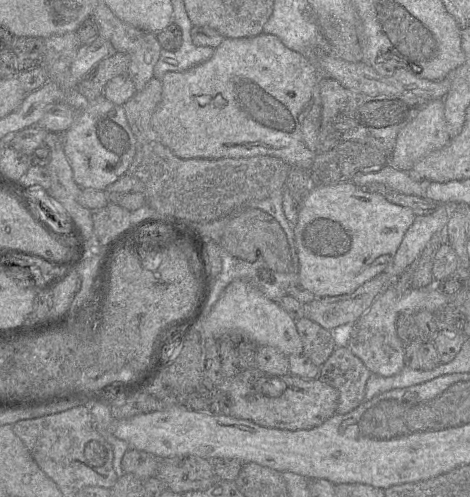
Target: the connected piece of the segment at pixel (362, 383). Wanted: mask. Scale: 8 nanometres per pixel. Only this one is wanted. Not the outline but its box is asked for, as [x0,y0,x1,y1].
[318,345,371,415]

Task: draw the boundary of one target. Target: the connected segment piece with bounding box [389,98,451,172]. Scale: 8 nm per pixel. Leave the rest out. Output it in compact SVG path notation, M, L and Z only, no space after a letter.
M444 98L432 99L399 132L389 163L409 172L414 164L450 141L445 116Z

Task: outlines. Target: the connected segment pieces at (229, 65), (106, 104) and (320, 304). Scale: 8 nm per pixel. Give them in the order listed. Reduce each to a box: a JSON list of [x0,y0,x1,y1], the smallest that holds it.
[[151,33,322,171],[62,97,136,190],[303,272,395,330]]

